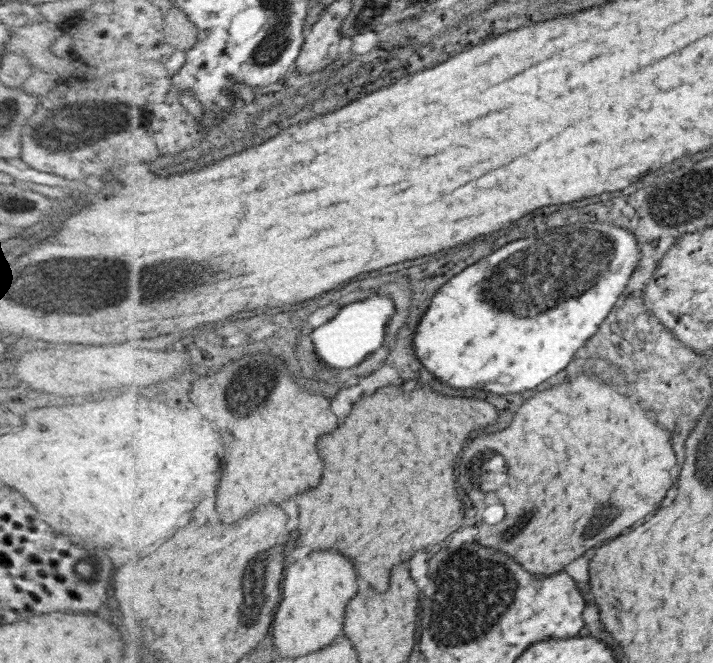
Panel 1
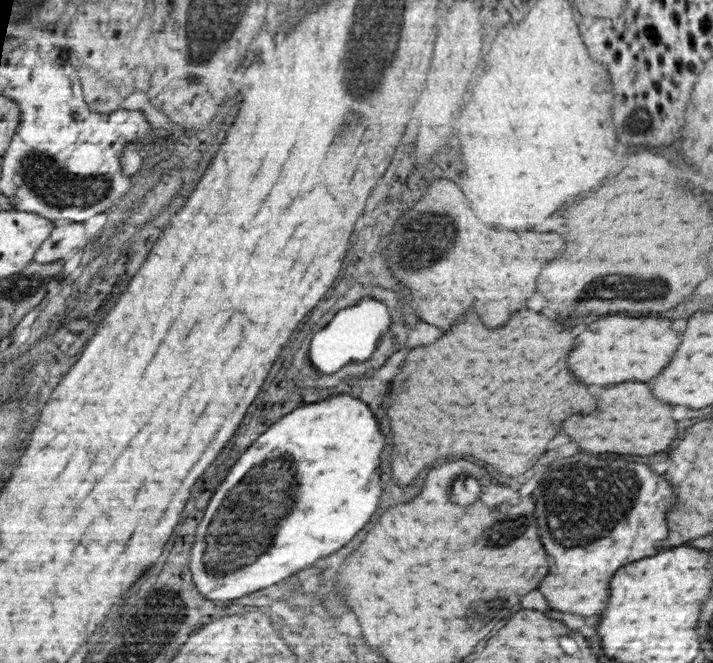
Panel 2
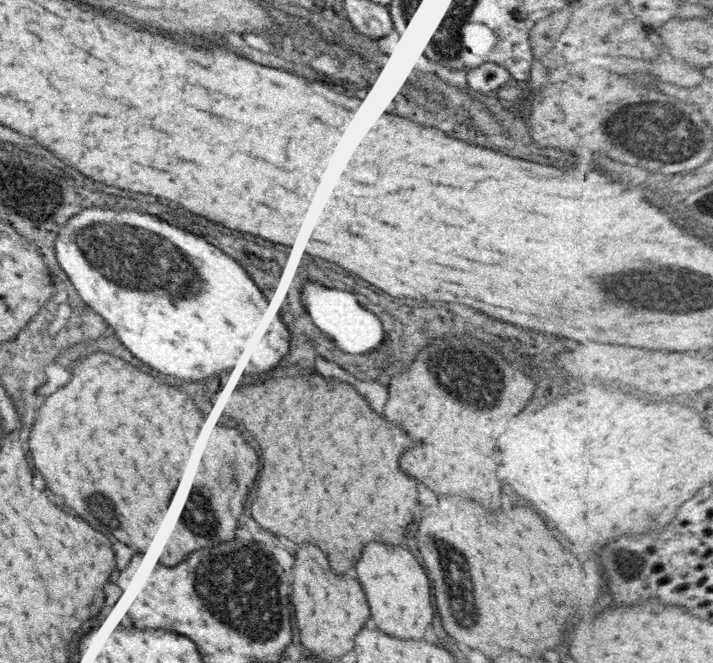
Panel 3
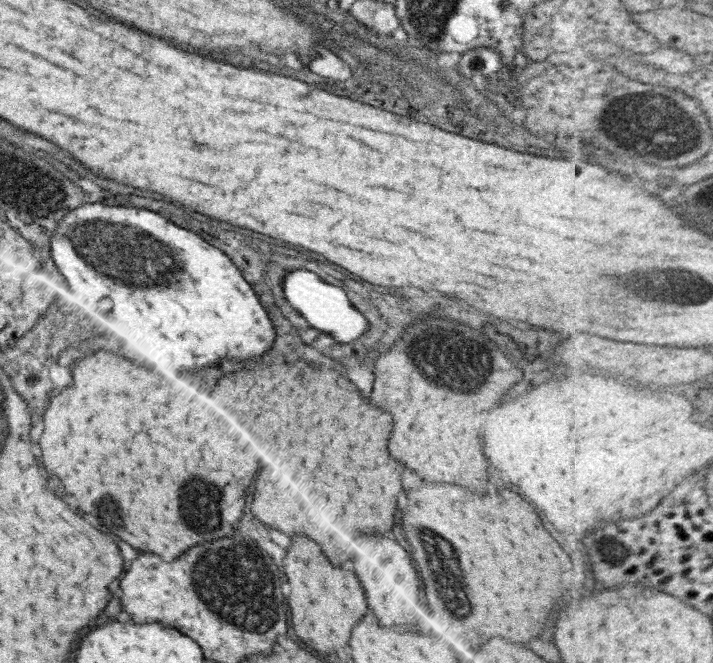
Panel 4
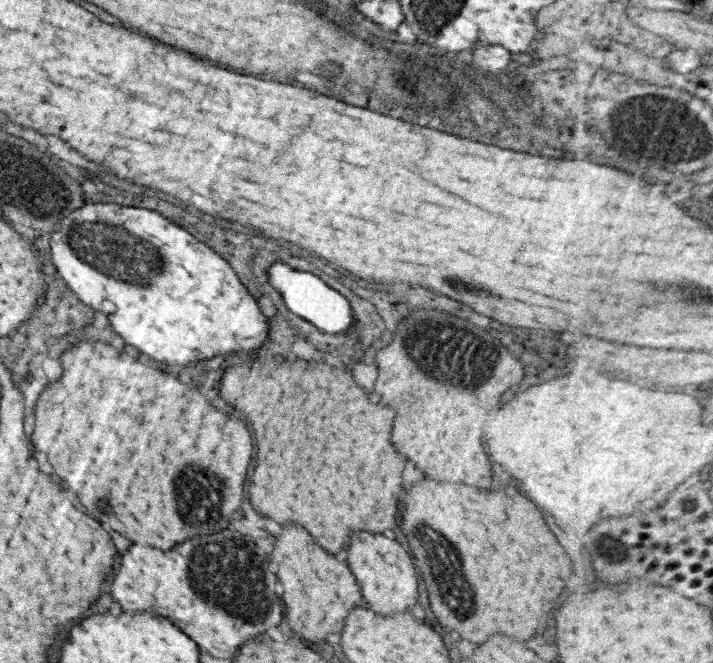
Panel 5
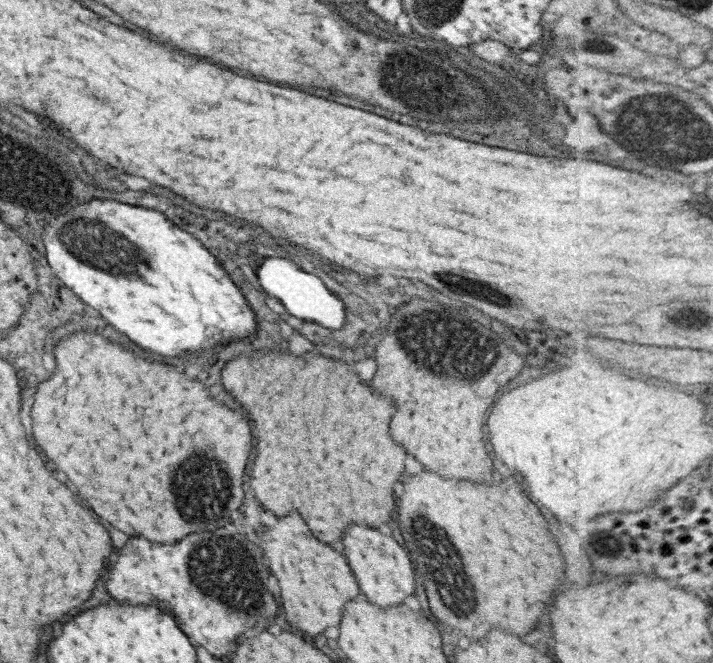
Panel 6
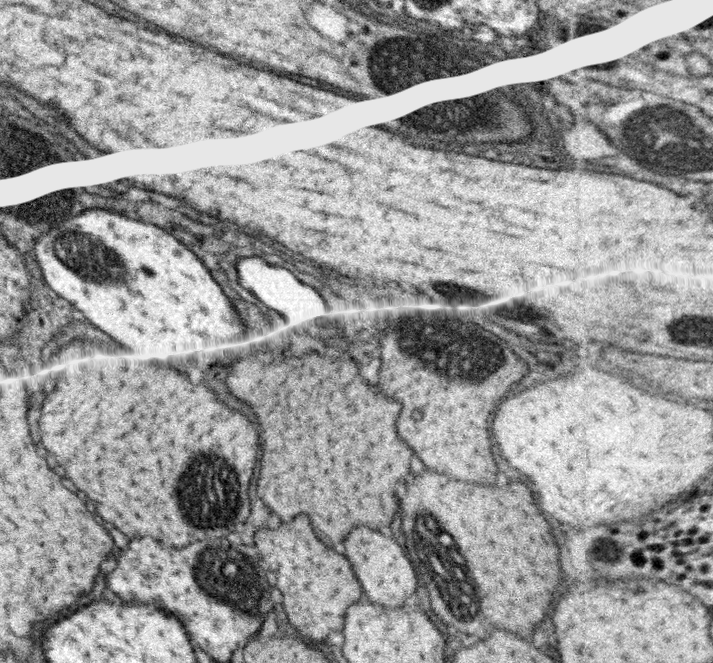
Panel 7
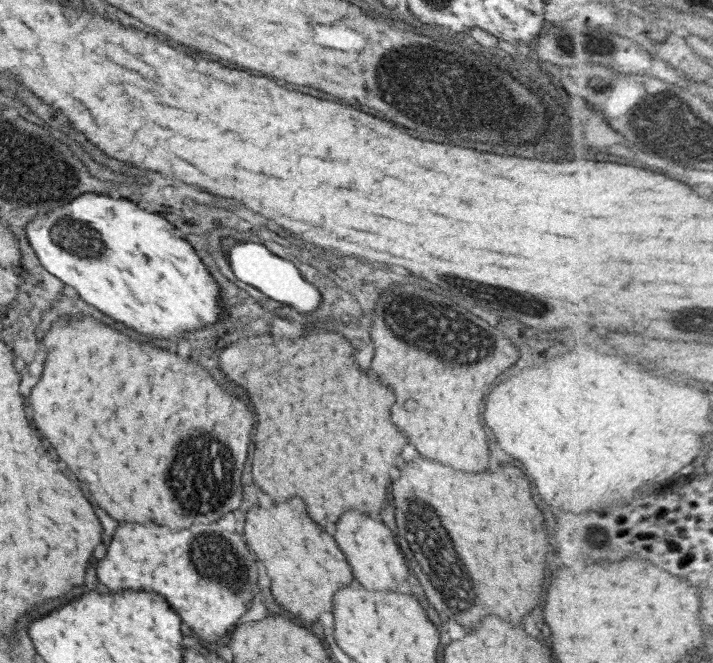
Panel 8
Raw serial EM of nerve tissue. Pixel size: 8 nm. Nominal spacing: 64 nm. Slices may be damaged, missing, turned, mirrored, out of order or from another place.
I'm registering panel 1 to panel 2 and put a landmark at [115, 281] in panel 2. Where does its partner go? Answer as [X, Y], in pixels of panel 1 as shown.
[357, 85]

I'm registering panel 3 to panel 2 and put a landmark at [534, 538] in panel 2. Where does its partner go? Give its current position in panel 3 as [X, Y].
[198, 552]

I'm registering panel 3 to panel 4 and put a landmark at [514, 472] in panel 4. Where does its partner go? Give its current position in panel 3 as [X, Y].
[528, 481]

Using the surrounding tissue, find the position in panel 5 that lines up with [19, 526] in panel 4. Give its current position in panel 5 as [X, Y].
[15, 523]

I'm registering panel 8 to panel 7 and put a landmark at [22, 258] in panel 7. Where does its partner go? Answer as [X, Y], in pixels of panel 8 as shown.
[21, 243]

